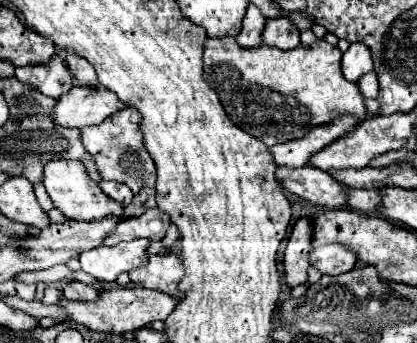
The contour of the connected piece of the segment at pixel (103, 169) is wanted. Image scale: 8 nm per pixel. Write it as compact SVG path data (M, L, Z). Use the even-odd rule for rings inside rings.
M124 107L122 111L116 111L116 115L110 115L108 119L104 119L100 125L80 129L82 145L94 157L100 177L106 181L124 183L134 193L138 193L142 187L154 187L156 183L156 167L142 143L138 121L140 121L140 113L134 107Z

